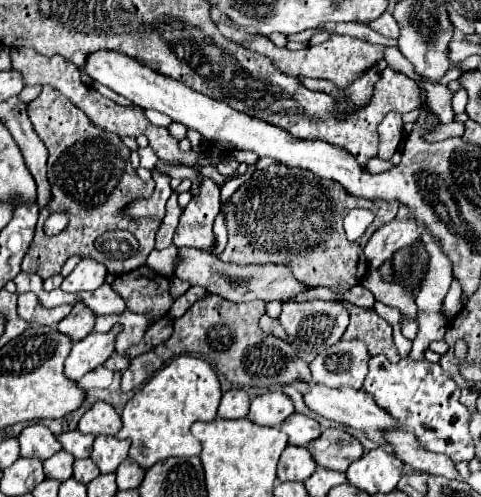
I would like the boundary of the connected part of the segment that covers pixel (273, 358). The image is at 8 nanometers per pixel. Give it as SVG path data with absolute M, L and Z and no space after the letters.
M207 293L203 299L195 301L183 317L173 321L173 335L165 343L137 355L131 361L129 369L123 371L123 375L121 375L121 389L125 393L131 391L131 389L137 389L139 385L143 385L151 377L151 373L161 369L169 359L173 359L177 355L185 355L185 353L205 355L213 361L217 359L219 373L223 373L233 385L239 385L239 387L261 387L261 389L265 389L265 387L271 387L271 385L285 385L285 383L293 383L293 381L301 381L301 379L311 381L311 371L305 367L305 363L297 363L299 359L297 359L291 343L287 343L283 339L277 339L277 337L271 337L271 335L261 331L259 317L263 313L265 313L265 301L249 301L249 303L243 303L243 305L235 305L233 301L223 301L223 297L215 297L215 293Z

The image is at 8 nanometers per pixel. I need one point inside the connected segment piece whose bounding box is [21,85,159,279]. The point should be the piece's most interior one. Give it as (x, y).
(91, 178)

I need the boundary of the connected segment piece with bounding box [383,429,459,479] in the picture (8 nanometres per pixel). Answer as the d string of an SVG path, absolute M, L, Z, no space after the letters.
M395 429L385 431L385 439L393 445L393 453L407 465L411 465L415 471L431 473L431 475L443 475L449 479L457 479L459 471L455 469L455 463L447 455L431 453L415 441L415 435L407 429Z

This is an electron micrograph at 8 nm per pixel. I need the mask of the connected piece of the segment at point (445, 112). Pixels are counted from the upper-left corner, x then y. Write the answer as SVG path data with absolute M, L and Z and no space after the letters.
M427 83L425 89L429 93L427 101L429 101L429 107L433 107L433 113L437 113L441 123L451 123L455 119L453 107L451 107L451 101L453 101L455 93L447 85L431 85L431 83Z

